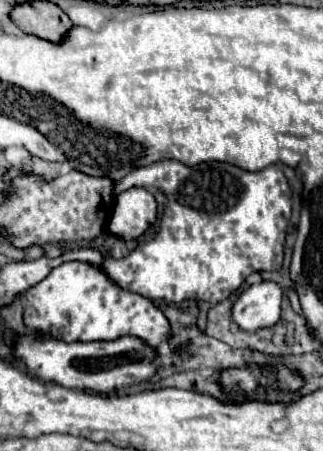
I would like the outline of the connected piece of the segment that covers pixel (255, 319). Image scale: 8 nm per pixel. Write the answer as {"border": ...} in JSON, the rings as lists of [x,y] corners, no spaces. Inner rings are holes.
{"border":[[[262,281],[248,287],[232,305],[232,319],[244,331],[270,327],[280,319],[282,289],[274,281]]]}

